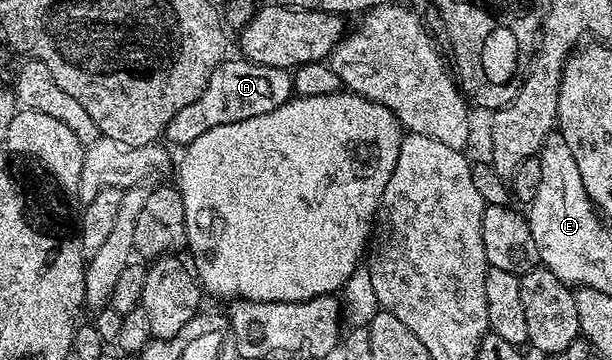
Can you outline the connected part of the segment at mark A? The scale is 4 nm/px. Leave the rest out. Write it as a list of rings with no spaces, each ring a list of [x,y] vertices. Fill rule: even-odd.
[[[227,57],[208,77],[204,93],[168,121],[165,142],[175,143],[178,149],[184,149],[196,141],[200,133],[208,133],[208,129],[216,129],[216,125],[232,125],[236,121],[248,121],[248,117],[260,117],[260,113],[272,113],[272,109],[280,109],[280,105],[287,103],[293,95],[294,81],[287,68],[251,63],[241,57]]]

